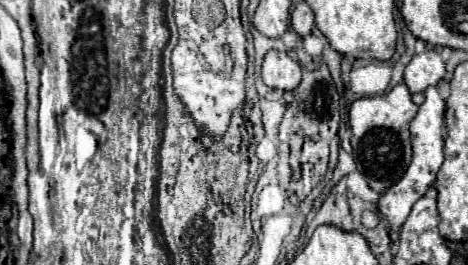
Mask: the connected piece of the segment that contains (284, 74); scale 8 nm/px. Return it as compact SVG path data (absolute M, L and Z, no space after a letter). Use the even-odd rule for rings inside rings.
M270 50L262 64L262 80L268 88L292 92L298 88L298 84L302 80L300 64L296 60L292 60L286 52Z

